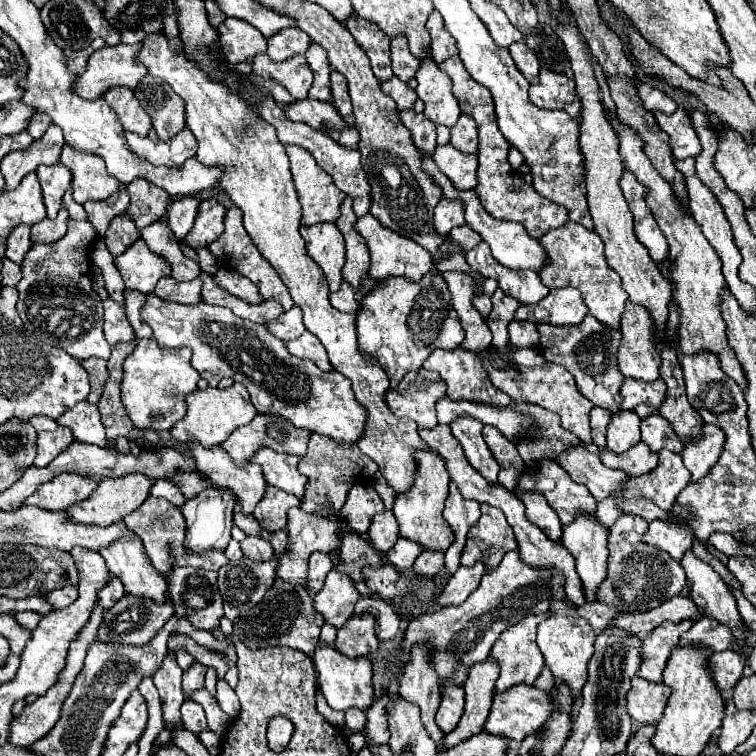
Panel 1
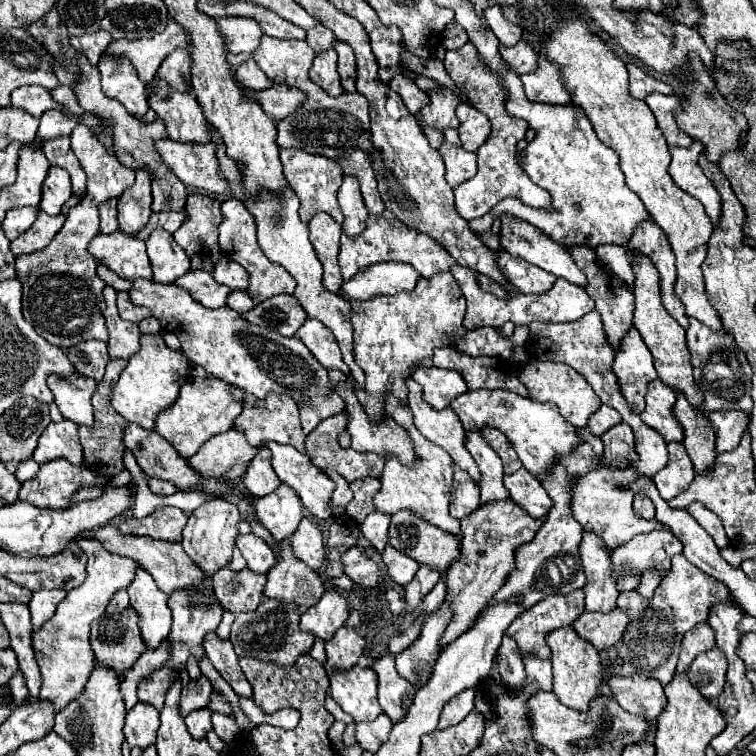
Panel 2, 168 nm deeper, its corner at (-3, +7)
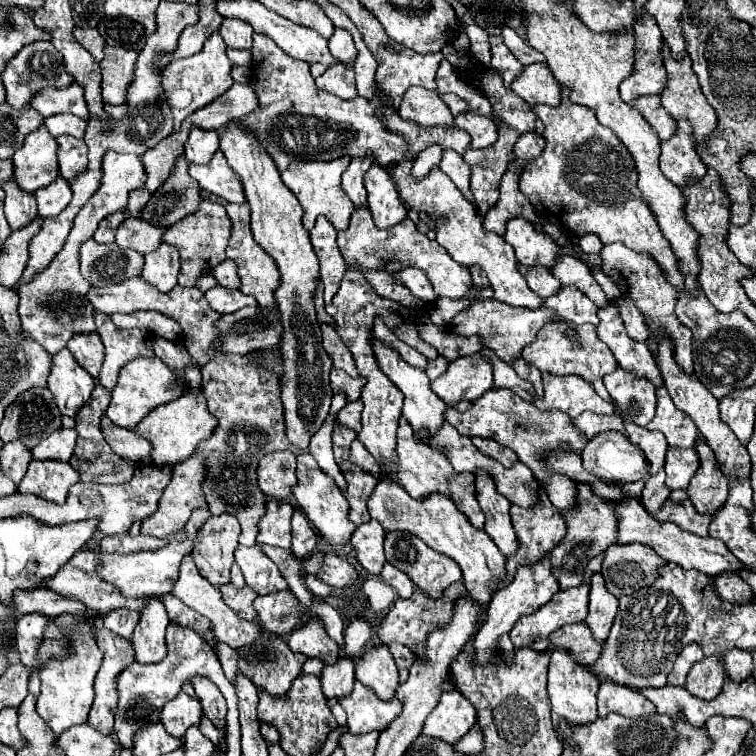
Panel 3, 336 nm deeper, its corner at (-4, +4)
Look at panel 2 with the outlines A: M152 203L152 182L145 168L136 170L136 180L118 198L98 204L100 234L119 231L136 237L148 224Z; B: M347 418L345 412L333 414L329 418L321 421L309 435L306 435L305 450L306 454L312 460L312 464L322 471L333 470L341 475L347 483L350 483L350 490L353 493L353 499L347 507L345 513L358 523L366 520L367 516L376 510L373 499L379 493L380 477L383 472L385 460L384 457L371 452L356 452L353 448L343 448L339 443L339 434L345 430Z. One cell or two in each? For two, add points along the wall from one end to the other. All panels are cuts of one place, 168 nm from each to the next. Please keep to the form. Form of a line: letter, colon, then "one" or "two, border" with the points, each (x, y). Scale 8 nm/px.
A: two, border (118, 198), (116, 203), (117, 230)
B: two, border (379, 479), (376, 476), (369, 476), (349, 482)

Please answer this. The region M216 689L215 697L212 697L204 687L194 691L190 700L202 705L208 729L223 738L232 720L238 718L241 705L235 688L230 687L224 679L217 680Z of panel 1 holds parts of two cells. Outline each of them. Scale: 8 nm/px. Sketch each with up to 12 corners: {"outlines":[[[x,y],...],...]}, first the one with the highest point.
{"outlines":[[[217,680],[216,701],[230,719],[238,718],[241,705],[235,688]],[[204,687],[190,700],[202,705],[208,729],[223,738],[232,723]]]}

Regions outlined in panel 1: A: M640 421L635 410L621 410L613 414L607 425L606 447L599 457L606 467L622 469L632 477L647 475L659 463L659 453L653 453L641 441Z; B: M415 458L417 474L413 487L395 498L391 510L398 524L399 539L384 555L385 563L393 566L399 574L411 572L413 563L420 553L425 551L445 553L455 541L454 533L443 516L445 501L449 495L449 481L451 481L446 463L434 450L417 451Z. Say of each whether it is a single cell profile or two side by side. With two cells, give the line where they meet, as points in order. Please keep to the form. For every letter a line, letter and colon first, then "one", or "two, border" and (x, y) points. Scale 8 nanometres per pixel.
A: two, border (640, 440), (621, 453), (614, 453), (604, 448)
B: two, border (399, 538), (402, 537), (415, 542), (423, 551)

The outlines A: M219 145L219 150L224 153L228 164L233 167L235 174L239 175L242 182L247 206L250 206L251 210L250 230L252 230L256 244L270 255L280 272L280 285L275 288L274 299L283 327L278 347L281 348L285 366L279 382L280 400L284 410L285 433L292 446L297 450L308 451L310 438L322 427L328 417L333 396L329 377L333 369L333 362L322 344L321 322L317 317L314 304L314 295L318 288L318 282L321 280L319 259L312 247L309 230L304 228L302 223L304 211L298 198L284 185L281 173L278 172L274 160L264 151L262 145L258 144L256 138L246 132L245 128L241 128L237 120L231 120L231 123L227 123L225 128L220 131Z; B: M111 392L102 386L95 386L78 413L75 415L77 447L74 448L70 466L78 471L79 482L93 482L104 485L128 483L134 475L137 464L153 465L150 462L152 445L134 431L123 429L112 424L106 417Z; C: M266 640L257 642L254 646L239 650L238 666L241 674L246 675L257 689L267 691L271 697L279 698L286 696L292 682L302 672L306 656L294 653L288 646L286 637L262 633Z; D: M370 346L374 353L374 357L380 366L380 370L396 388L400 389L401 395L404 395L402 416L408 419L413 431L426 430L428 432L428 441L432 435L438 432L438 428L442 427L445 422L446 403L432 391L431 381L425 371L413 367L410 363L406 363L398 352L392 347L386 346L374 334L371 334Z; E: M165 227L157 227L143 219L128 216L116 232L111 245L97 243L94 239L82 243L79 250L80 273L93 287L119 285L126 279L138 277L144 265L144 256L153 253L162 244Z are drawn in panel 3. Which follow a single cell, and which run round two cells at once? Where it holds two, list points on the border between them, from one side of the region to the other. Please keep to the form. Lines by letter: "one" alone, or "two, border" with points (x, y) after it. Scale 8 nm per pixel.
A: one
B: two, border (104, 415), (99, 420), (99, 427), (103, 438), (120, 456), (136, 464)
C: one
D: one
E: two, border (115, 241), (122, 248), (132, 248), (143, 256)

